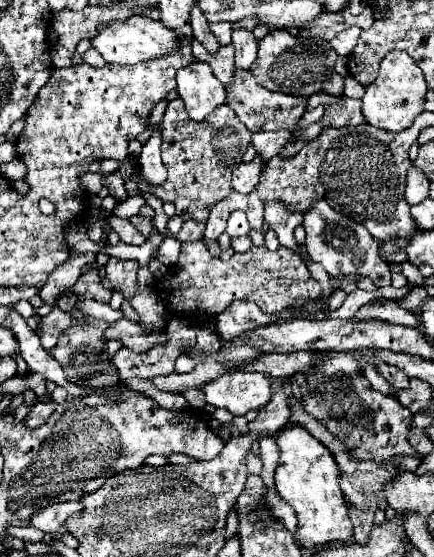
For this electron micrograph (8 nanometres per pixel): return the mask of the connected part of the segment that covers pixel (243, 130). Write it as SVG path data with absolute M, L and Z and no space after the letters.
M171 100L163 116L163 144L161 156L167 168L167 180L159 186L147 184L140 171L125 180L125 190L129 196L153 194L161 202L173 202L177 216L183 220L205 222L211 208L231 192L231 174L241 164L243 154L251 144L251 132L237 114L227 106L219 106L203 122L195 122L187 116L183 100Z

